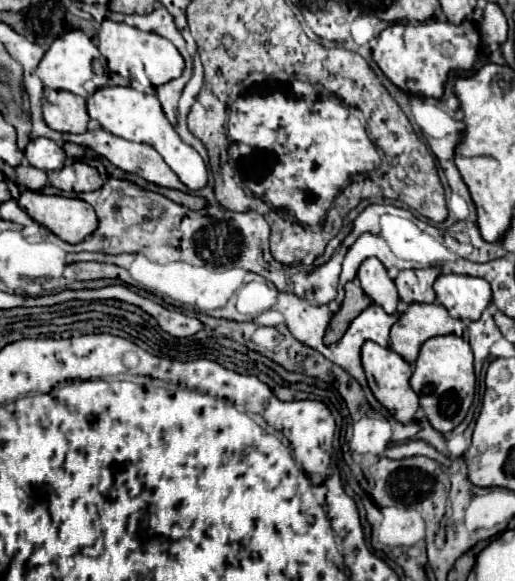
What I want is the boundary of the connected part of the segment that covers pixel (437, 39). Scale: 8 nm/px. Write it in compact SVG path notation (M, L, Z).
M429 20L423 24L389 24L377 38L377 46L373 48L373 60L381 68L381 72L405 94L411 98L421 96L421 98L435 98L439 100L443 96L447 78L451 70L471 70L477 58L481 46L479 30L471 20L465 20L461 24L449 24L449 22L439 22L439 20Z

